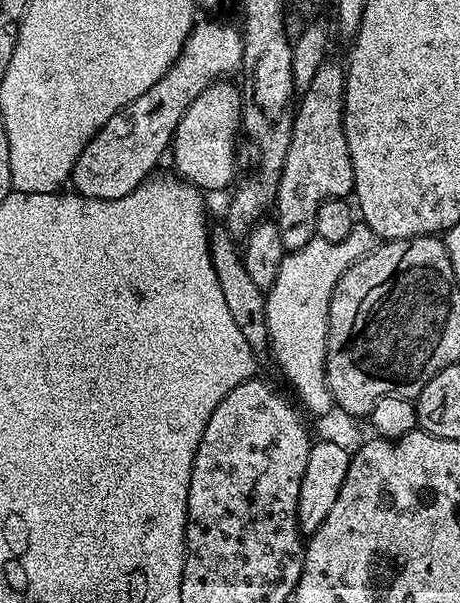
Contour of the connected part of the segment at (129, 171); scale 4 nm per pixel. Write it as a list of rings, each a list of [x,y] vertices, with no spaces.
[[[215,16],[204,18],[207,19],[204,22],[203,19],[196,21],[191,31],[187,33],[183,50],[169,68],[169,72],[165,72],[165,76],[161,76],[161,80],[157,80],[157,84],[153,84],[153,88],[149,88],[149,92],[141,92],[141,96],[137,96],[137,100],[125,104],[125,108],[121,108],[116,114],[109,116],[109,120],[105,120],[103,127],[91,137],[91,142],[85,144],[81,156],[77,156],[77,164],[73,164],[69,179],[70,185],[75,185],[72,186],[74,193],[79,197],[117,200],[129,196],[129,192],[136,190],[146,178],[152,177],[159,157],[162,154],[164,157],[168,153],[171,139],[175,137],[175,129],[185,108],[189,108],[189,104],[193,104],[193,100],[197,100],[197,96],[201,96],[201,92],[209,83],[226,79],[234,70],[236,73],[242,67],[242,33],[236,27],[234,30],[227,22],[218,22]]]

